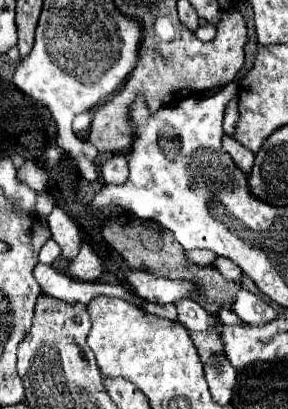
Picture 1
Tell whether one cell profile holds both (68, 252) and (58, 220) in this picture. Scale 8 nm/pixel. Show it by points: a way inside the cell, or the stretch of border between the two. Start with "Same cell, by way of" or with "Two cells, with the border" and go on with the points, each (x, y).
Same cell, by way of (67, 234)

